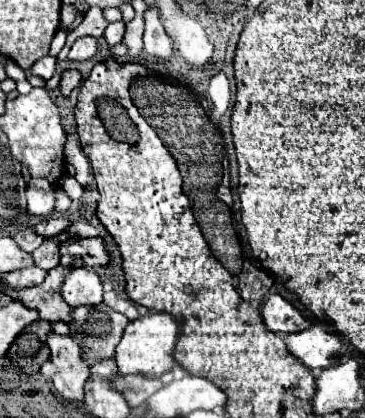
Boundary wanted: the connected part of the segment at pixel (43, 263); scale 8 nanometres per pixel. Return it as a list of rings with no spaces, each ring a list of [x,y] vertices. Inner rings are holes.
[[[45,240],[42,245],[40,245],[34,251],[34,262],[37,266],[48,271],[55,267],[55,265],[59,265],[59,247],[61,247],[61,243],[57,243],[57,241]]]

